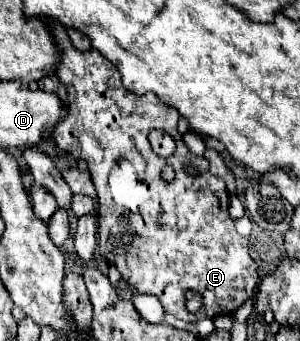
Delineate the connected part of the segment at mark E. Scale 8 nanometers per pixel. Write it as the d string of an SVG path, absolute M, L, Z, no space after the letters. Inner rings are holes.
M38 16L54 30L54 38L58 46L62 46L62 62L58 64L56 76L66 86L68 92L68 116L54 128L54 142L60 150L72 154L78 160L84 160L88 164L88 170L92 174L92 182L98 192L98 246L100 256L118 268L124 282L134 288L140 294L154 294L166 312L174 314L176 318L184 322L198 322L202 318L214 320L222 314L236 312L246 300L250 300L258 286L258 270L256 262L250 258L248 252L248 240L240 236L234 230L234 222L228 214L230 208L230 196L226 190L226 184L220 176L212 176L208 172L208 160L204 156L194 156L184 142L180 142L178 136L178 118L180 114L172 108L154 98L154 94L130 94L122 86L122 78L118 74L118 68L110 66L102 54L98 54L94 48L90 52L78 52L68 34L64 32L62 24L55 20L48 20ZM150 130L164 130L172 136L176 136L178 146L176 152L170 158L160 158L150 142L148 132ZM184 164L192 164L202 170L202 176L192 178L184 172ZM172 166L174 168L174 180L166 182L162 178L162 168ZM186 290L200 292L204 296L204 304L200 312L190 314L186 312Z

